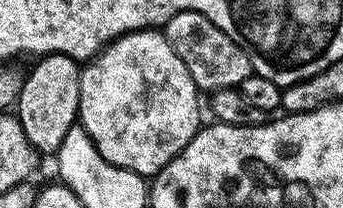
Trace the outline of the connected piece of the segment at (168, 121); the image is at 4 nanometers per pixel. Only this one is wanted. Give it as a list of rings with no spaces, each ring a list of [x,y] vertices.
[[[161,30],[129,31],[126,35],[121,35],[118,39],[107,43],[93,59],[89,60],[81,68],[81,72],[80,105],[78,106],[77,122],[88,133],[88,137],[92,137],[100,157],[104,157],[104,161],[108,161],[112,165],[123,167],[143,177],[153,177],[164,169],[164,165],[172,162],[185,149],[188,141],[192,141],[192,137],[200,130],[200,122],[198,123],[198,98],[200,98],[200,92],[198,86],[192,81],[184,61],[180,60],[180,57],[176,57],[176,49],[172,49],[172,45],[168,45],[165,34]]]

